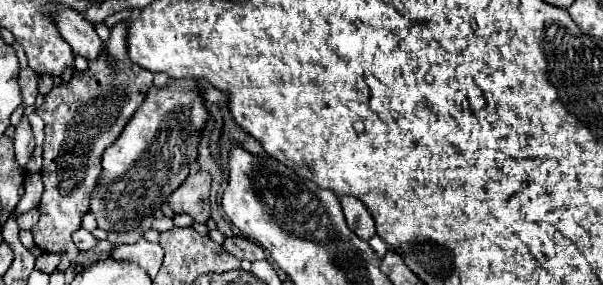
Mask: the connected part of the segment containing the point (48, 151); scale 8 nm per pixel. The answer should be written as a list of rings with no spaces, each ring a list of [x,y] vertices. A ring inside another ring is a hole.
[[[119,22],[111,30],[111,38],[105,42],[109,56],[117,60],[117,68],[113,70],[103,58],[97,62],[91,62],[89,72],[75,72],[69,82],[55,86],[43,100],[43,104],[37,108],[37,114],[45,122],[45,142],[43,142],[43,168],[41,168],[41,178],[43,178],[43,198],[39,204],[39,222],[31,228],[35,244],[39,250],[47,254],[59,254],[67,256],[71,260],[77,258],[79,250],[71,240],[71,234],[81,228],[83,216],[89,212],[89,198],[91,192],[99,180],[101,174],[101,156],[107,146],[111,146],[117,138],[119,132],[125,128],[125,124],[131,120],[135,110],[143,104],[145,94],[153,86],[153,74],[145,72],[145,68],[137,68],[133,60],[129,60],[129,52],[125,52],[125,32],[127,32],[129,22]],[[71,130],[93,130],[93,144],[79,142]]]

